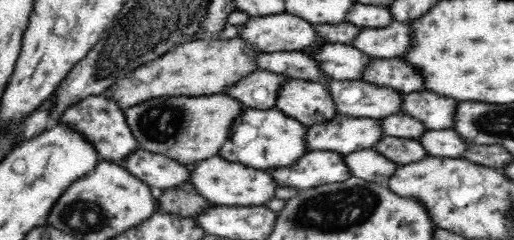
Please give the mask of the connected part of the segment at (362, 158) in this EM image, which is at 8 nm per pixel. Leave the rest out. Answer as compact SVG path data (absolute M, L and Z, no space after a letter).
M357 150L347 154L343 160L347 162L355 178L363 178L367 182L377 182L377 184L387 184L389 178L397 174L399 166L377 150Z

